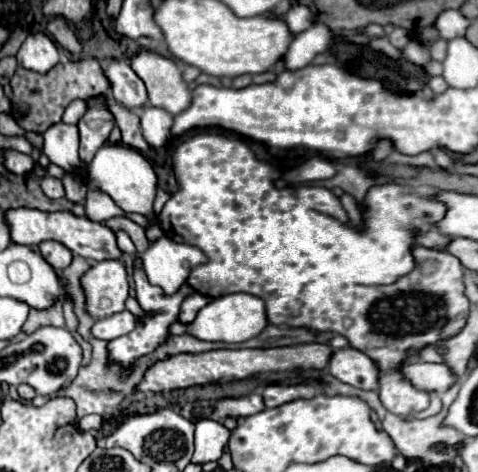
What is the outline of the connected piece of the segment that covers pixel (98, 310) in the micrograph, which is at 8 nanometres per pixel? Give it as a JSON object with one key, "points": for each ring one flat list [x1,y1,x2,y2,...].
{"points":[[103,260,81,276,85,292,85,310,91,318,107,318,125,310,129,296,127,272,121,260]]}

